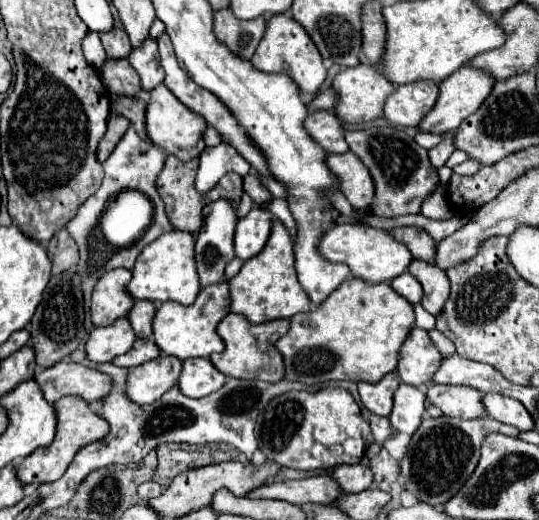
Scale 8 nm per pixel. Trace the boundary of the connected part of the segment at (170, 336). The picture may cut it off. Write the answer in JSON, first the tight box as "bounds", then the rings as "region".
{"bounds":[153,259,243,359],"region":[[[233,259],[225,269],[225,279],[217,285],[203,287],[195,299],[193,305],[181,305],[181,303],[163,303],[153,319],[153,339],[161,347],[165,355],[175,355],[179,359],[191,359],[191,357],[209,357],[211,353],[221,353],[225,343],[217,335],[215,327],[217,323],[229,313],[229,281],[239,273],[243,261]]]}

